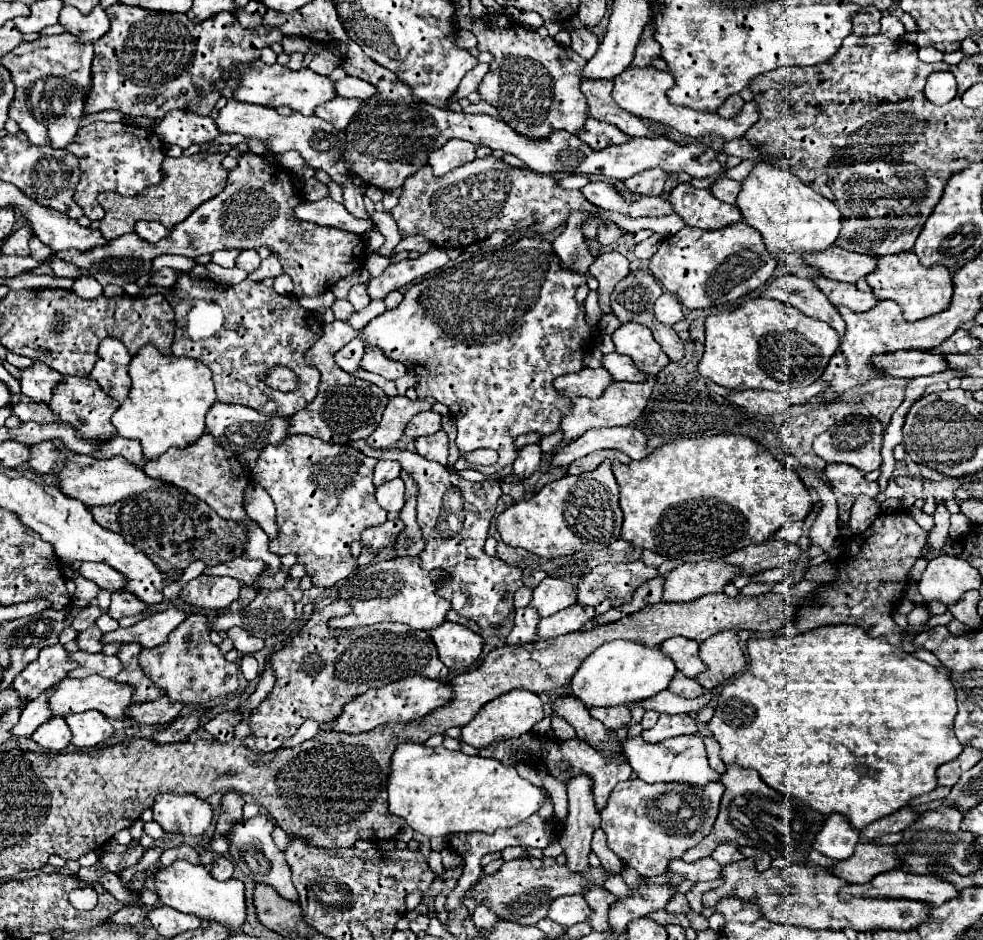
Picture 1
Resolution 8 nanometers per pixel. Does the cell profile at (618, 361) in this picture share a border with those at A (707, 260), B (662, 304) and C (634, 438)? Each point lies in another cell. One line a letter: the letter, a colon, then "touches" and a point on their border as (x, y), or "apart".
A: apart
B: apart
C: apart

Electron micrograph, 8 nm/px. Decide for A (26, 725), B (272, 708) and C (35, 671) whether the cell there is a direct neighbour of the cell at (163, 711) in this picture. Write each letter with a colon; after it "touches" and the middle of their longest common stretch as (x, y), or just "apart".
A: apart
B: apart
C: apart

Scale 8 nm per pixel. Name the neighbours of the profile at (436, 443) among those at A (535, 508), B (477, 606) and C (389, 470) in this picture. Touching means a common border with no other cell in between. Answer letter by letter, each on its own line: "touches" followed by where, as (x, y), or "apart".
A: apart
B: touches (429, 459)
C: apart

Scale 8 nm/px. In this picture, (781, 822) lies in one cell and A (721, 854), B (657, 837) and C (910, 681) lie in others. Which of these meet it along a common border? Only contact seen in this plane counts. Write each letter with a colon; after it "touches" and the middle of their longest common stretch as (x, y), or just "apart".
A: touches (727, 843)
B: touches (714, 821)
C: touches (776, 789)

